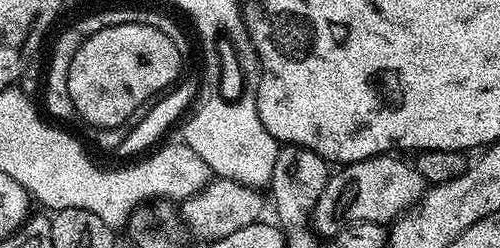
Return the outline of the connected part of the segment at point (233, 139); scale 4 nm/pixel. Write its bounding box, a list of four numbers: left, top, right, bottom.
[182,87,278,189]

